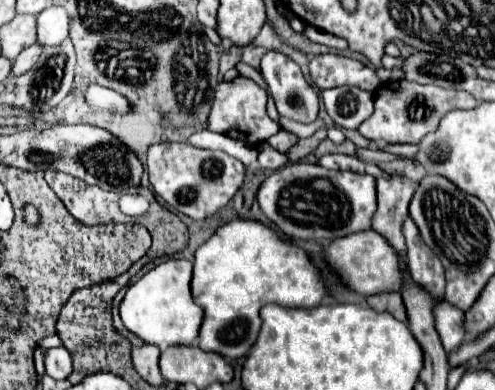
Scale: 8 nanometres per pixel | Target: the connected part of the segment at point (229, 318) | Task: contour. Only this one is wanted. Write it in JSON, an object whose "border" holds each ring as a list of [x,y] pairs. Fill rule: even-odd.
{"border":[[[231,220],[217,228],[217,232],[197,248],[195,262],[193,262],[193,300],[205,308],[205,318],[199,330],[199,346],[209,352],[217,352],[227,358],[241,358],[249,352],[253,346],[259,328],[261,328],[261,316],[259,310],[269,304],[277,302],[283,306],[301,306],[301,308],[313,308],[319,306],[327,296],[331,296],[331,290],[327,288],[323,274],[317,270],[317,266],[311,262],[311,256],[291,244],[281,234],[273,232],[265,224],[257,220]]]}

